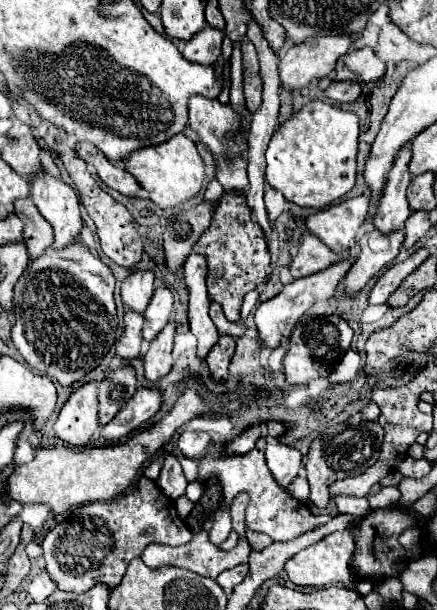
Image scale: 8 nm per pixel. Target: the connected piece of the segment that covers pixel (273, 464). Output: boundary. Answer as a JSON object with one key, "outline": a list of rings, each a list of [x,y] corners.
{"outline":[[[275,438],[267,442],[267,466],[281,486],[289,486],[301,468],[301,452],[293,446],[279,444]]]}

